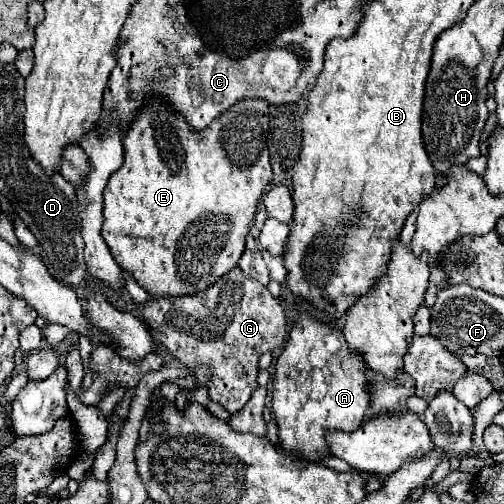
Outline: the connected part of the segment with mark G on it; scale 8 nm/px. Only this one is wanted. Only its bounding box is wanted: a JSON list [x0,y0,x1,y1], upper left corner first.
[136,266,286,414]

